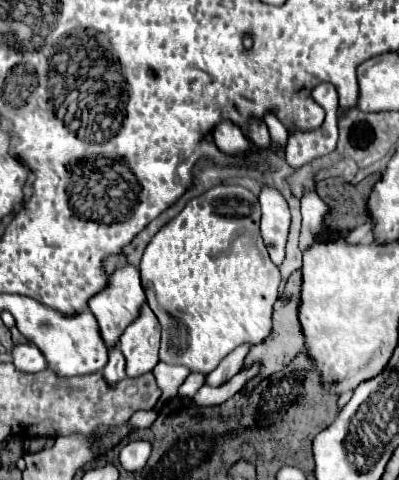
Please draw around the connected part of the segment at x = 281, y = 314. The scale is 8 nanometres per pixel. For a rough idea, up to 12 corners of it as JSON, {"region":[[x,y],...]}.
{"region":[[302,272],[286,282],[274,304],[272,332],[252,346],[246,366],[262,364],[256,382],[280,372],[302,348],[298,322]]}

